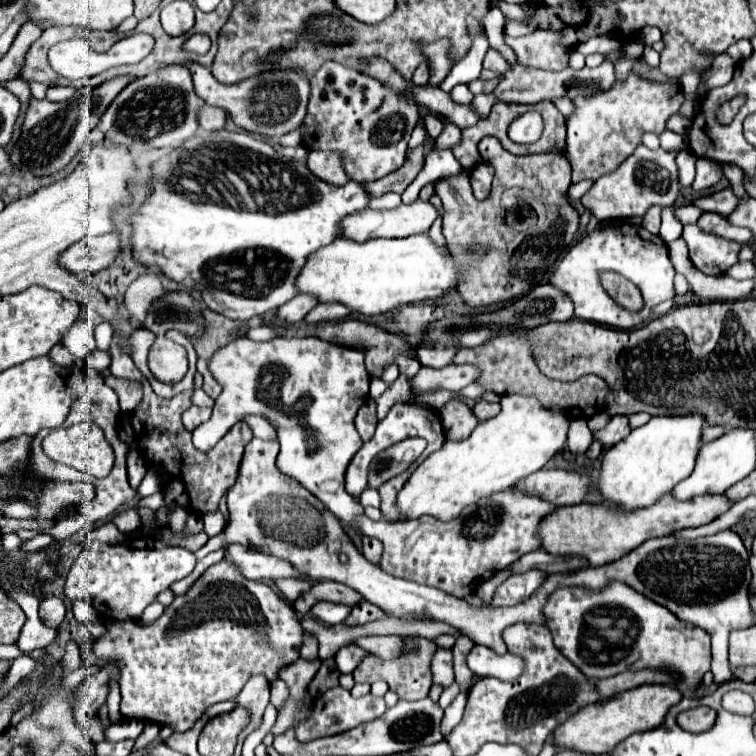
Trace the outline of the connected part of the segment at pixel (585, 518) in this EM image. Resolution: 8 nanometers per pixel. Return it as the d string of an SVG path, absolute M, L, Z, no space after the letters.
M665 494L657 504L631 512L621 514L613 512L605 504L577 504L577 506L563 506L553 512L549 512L537 528L537 536L541 542L541 548L555 556L581 556L589 562L589 566L601 566L609 564L633 548L641 546L649 538L657 536L669 536L675 530L683 528L695 528L713 522L719 518L725 510L729 510L733 504L717 494L717 496L695 496L693 500L675 502L671 494Z

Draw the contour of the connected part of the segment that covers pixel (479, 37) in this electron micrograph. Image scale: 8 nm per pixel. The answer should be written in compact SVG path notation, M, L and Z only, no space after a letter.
M473 16L467 18L467 28L469 28L469 32L471 32L471 42L473 42L473 46L469 48L467 56L463 56L463 58L453 66L453 70L449 72L449 76L439 84L439 88L441 88L443 92L451 92L453 86L457 86L457 84L467 84L467 82L471 82L471 80L477 80L477 78L479 78L479 72L483 70L481 62L483 62L483 56L485 56L485 52L487 52L487 48L489 48L487 36L485 36L485 34L479 34L479 32L481 32L479 22L477 22Z

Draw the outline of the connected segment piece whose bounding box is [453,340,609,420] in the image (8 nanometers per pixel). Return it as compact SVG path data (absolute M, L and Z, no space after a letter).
M497 340L497 344L487 346L475 346L475 348L461 348L453 364L473 364L479 368L479 376L475 384L483 386L487 392L495 392L499 396L503 394L523 394L523 396L535 396L545 408L561 412L567 418L585 418L599 414L603 410L605 396L609 392L609 386L601 376L581 376L573 382L559 382L543 376L537 368L537 362L529 352L525 352L525 344L521 340Z

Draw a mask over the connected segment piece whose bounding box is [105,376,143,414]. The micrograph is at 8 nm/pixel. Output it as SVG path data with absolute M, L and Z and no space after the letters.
M107 376L105 382L107 382L107 386L111 386L117 392L123 414L129 414L133 410L133 406L137 406L141 402L143 388L141 388L139 382L121 380L121 378L115 378L115 376Z

